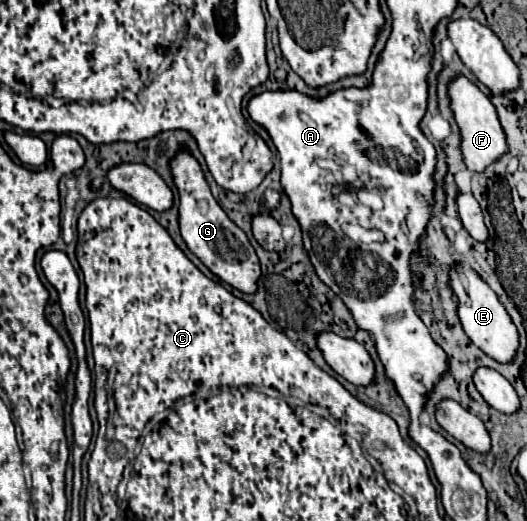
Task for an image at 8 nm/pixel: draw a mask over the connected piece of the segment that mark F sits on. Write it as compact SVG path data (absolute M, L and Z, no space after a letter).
M457 76L455 82L449 86L451 108L455 112L455 120L461 128L461 152L465 164L471 172L483 172L487 166L497 162L507 152L507 134L499 122L497 110L491 100L465 76Z

